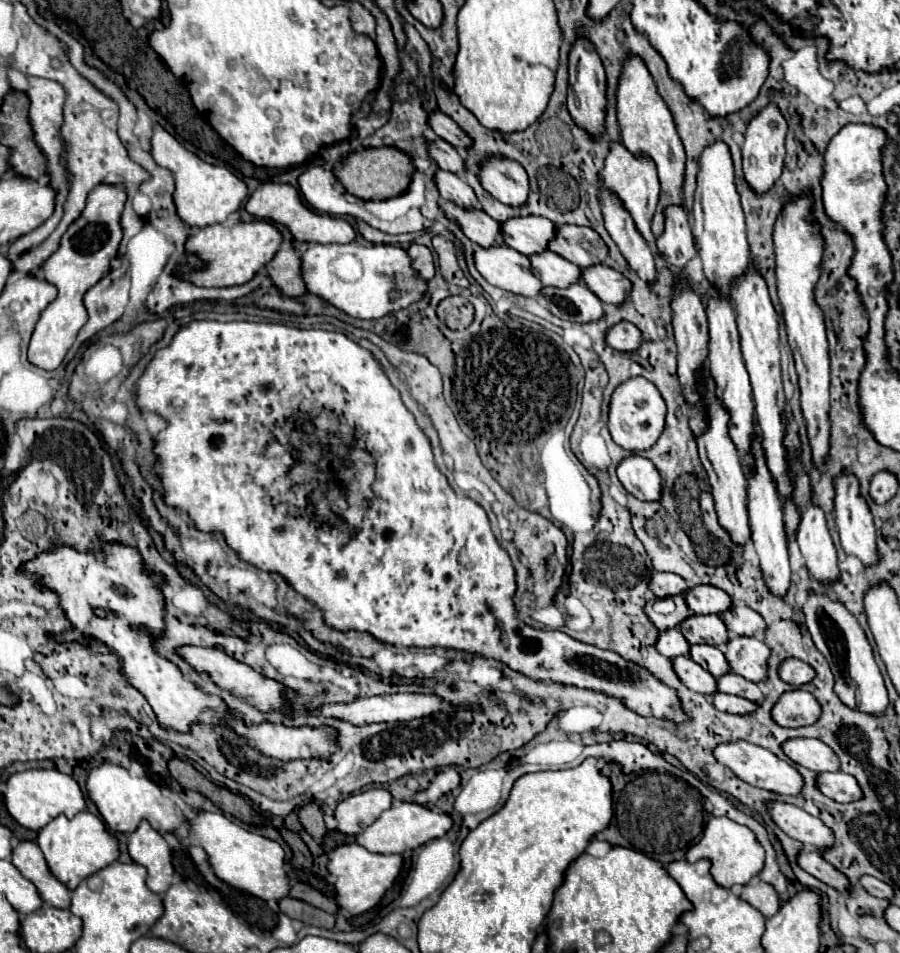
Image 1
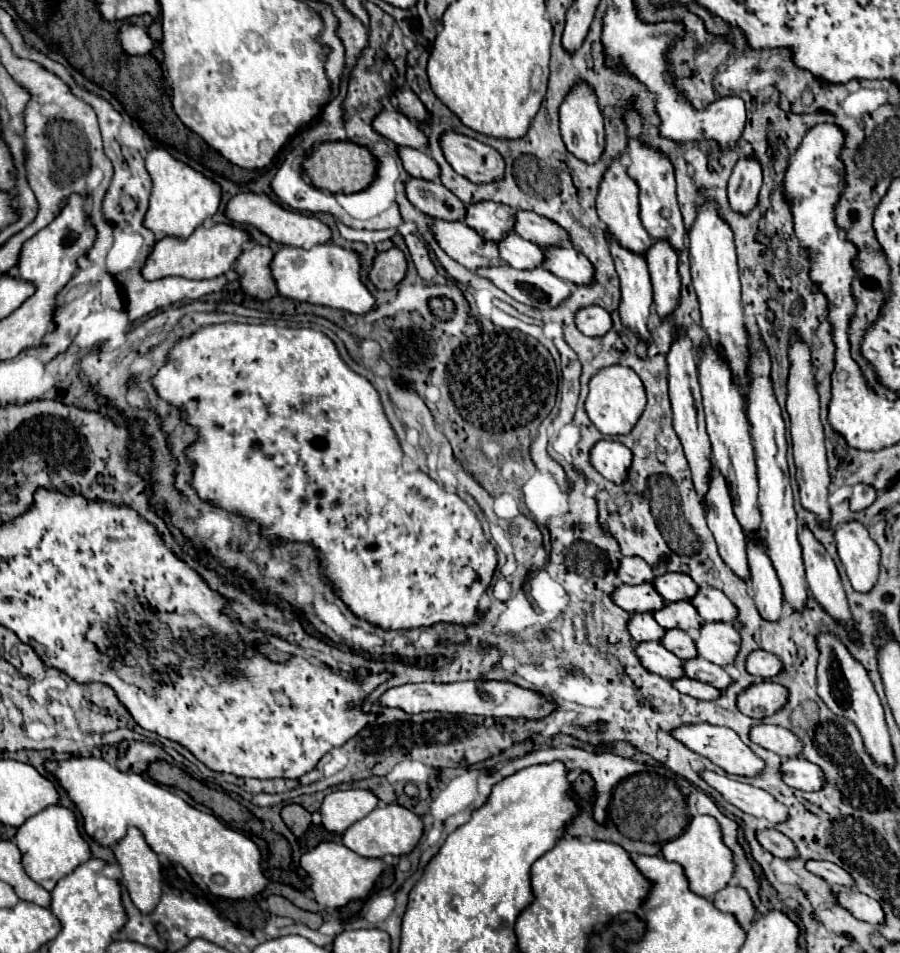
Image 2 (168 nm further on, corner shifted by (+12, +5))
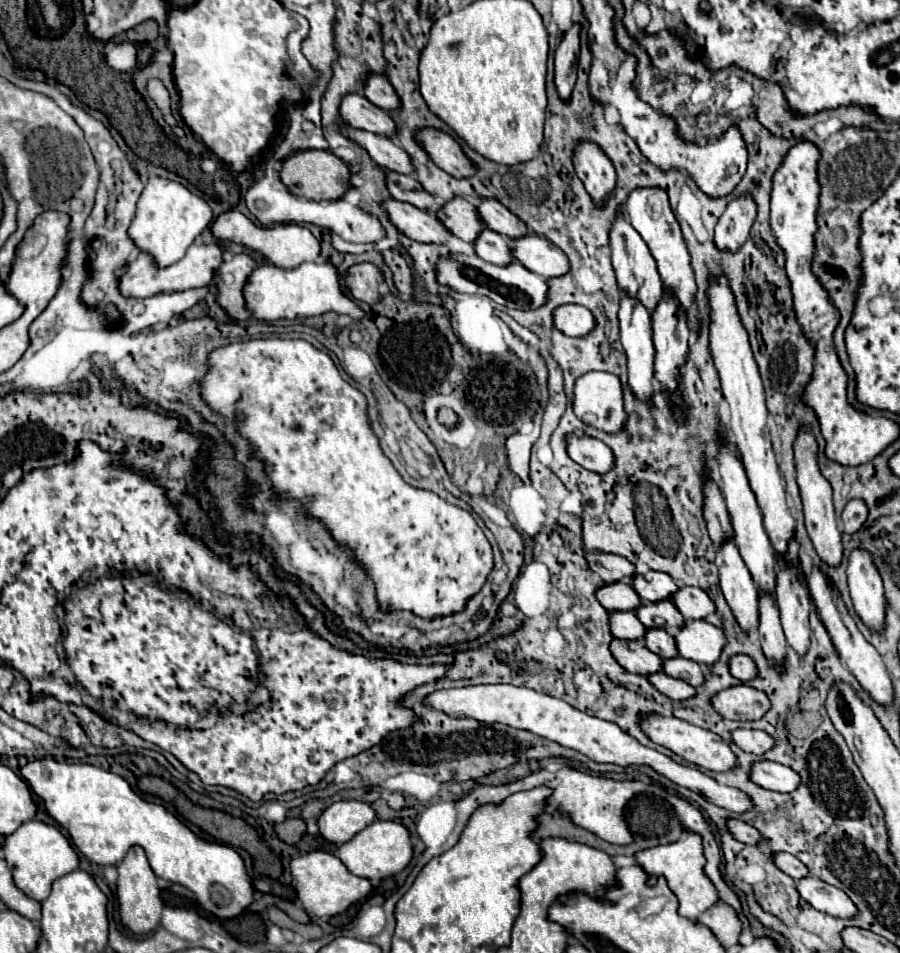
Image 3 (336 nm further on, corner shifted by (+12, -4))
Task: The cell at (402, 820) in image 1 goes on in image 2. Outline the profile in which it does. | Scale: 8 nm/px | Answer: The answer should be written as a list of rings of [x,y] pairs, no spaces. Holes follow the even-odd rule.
[[[382,804],[378,808],[374,808],[366,818],[354,822],[342,836],[344,846],[348,846],[350,850],[354,850],[356,854],[364,856],[364,858],[384,858],[388,854],[392,856],[402,856],[402,854],[410,854],[412,848],[418,844],[420,836],[422,836],[422,820],[406,810],[400,804]]]

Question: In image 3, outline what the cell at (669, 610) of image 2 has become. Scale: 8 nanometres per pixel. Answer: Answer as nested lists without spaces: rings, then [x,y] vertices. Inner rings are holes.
[[[664,601],[664,603],[646,603],[642,607],[636,609],[638,619],[644,623],[644,627],[652,629],[680,629],[684,625],[684,617],[680,615],[680,611],[676,609],[676,605],[672,601]]]

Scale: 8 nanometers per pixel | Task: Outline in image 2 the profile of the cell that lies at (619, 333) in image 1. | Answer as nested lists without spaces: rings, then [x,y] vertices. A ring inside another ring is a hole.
[[[600,306],[580,308],[574,316],[576,328],[586,336],[604,336],[612,328],[610,314]]]

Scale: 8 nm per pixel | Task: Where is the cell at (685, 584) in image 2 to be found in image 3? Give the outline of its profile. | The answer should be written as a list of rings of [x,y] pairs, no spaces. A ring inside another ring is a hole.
[[[648,571],[646,575],[634,575],[632,587],[646,603],[658,603],[668,601],[678,591],[678,585],[668,573],[660,571]]]

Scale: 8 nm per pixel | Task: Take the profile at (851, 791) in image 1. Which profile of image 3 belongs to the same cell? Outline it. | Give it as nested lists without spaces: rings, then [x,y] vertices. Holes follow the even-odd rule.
[[[772,761],[754,763],[750,777],[756,785],[778,793],[792,793],[800,785],[800,775],[794,769]]]

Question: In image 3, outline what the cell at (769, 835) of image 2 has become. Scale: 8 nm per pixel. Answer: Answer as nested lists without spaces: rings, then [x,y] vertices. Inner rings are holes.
[[[732,819],[732,823],[728,823],[728,829],[730,829],[730,833],[732,833],[738,841],[742,841],[742,843],[746,843],[746,845],[758,845],[758,843],[762,841],[760,831],[758,831],[756,827],[752,827],[752,825],[746,825],[744,821]]]

